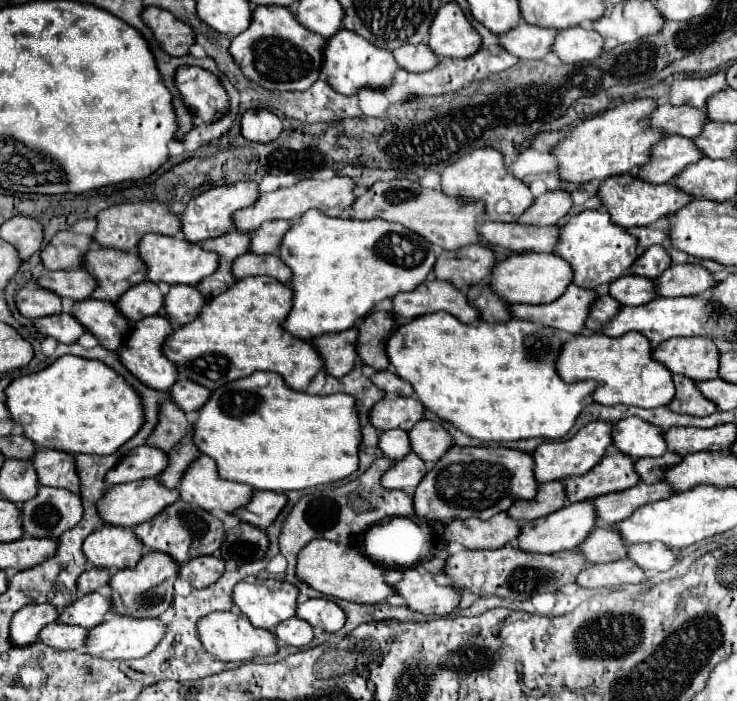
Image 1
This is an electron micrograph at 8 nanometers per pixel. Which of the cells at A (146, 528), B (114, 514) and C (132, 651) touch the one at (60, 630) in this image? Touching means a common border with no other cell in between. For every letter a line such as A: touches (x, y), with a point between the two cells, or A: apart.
A: apart
B: apart
C: touches (86, 640)

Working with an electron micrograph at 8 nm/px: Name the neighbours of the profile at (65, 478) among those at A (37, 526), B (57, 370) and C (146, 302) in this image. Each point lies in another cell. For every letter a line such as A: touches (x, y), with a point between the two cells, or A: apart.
A: touches (59, 487)
B: touches (56, 449)
C: apart

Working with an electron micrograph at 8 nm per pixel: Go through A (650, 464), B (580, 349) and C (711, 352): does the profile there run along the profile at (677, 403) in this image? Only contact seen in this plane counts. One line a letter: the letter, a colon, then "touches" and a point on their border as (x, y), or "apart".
A: apart
B: touches (675, 389)
C: touches (686, 377)

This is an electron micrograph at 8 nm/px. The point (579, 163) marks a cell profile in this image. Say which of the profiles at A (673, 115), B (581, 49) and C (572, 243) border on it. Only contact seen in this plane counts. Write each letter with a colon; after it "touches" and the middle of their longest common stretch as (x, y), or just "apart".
A: touches (654, 124)
B: apart
C: apart

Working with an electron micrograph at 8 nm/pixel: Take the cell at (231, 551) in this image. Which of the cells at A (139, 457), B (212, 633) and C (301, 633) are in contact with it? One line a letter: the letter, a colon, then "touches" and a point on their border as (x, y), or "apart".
A: apart
B: apart
C: apart

